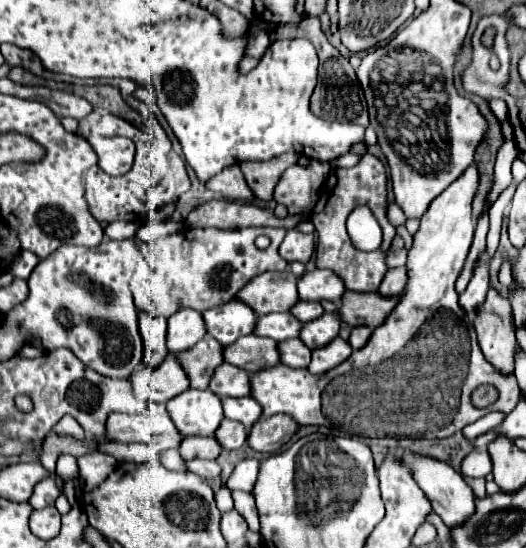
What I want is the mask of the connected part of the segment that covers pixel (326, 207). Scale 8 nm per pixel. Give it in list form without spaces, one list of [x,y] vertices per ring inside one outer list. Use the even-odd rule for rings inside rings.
[[[366,153],[356,167],[334,169],[330,173],[330,177],[326,179],[326,185],[322,187],[318,203],[312,211],[310,221],[314,223],[316,233],[318,233],[316,267],[332,269],[334,273],[338,273],[350,291],[378,291],[378,287],[380,287],[380,283],[388,271],[386,251],[390,249],[390,243],[394,239],[396,229],[386,219],[386,183],[388,183],[388,179],[386,179],[386,169],[384,169],[382,161],[378,157]],[[358,205],[368,205],[372,209],[376,221],[380,223],[382,231],[384,231],[382,245],[372,253],[358,251],[350,243],[350,237],[346,231],[346,217]]]

